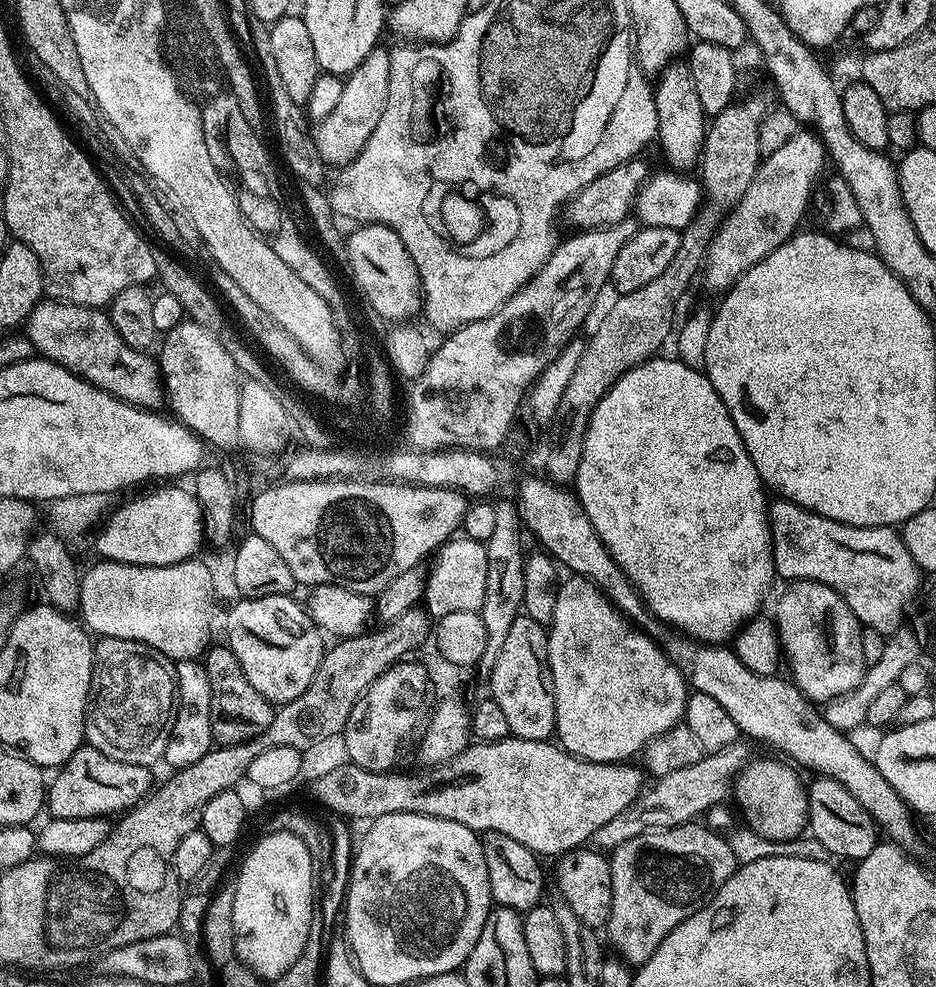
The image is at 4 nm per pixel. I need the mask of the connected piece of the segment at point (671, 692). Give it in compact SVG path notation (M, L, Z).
M573 575L567 579L556 589L552 622L546 628L548 661L554 682L555 739L561 748L579 760L595 764L631 761L639 757L653 740L671 732L683 721L690 685L670 662L663 647L631 620L621 616L589 580Z

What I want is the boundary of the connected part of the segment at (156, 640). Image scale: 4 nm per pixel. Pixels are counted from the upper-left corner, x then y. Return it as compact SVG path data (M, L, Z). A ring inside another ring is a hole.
M200 558L170 566L138 566L103 560L81 575L78 616L89 633L97 637L142 642L173 662L195 660L203 657L213 639L216 584L211 570Z

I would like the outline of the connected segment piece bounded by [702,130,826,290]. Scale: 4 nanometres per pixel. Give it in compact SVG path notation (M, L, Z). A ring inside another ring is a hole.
M799 130L788 142L783 143L774 153L765 155L760 169L754 174L754 182L746 189L746 194L737 200L728 221L715 229L712 242L708 246L706 267L702 276L708 279L712 288L727 290L750 270L766 254L793 236L801 227L800 219L812 200L812 191L820 180L826 165L824 141L812 130ZM797 227L797 228L796 228Z

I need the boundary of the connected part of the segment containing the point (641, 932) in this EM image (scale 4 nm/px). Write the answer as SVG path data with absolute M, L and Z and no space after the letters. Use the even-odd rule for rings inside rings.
M693 822L677 828L665 828L646 832L638 838L630 838L630 842L622 842L622 846L611 849L612 866L612 905L610 918L606 925L607 939L613 940L616 949L634 966L644 964L662 946L662 938L674 930L690 914L702 910L709 902L717 888L721 888L738 867L738 861L731 843L718 832L705 827L703 823Z

